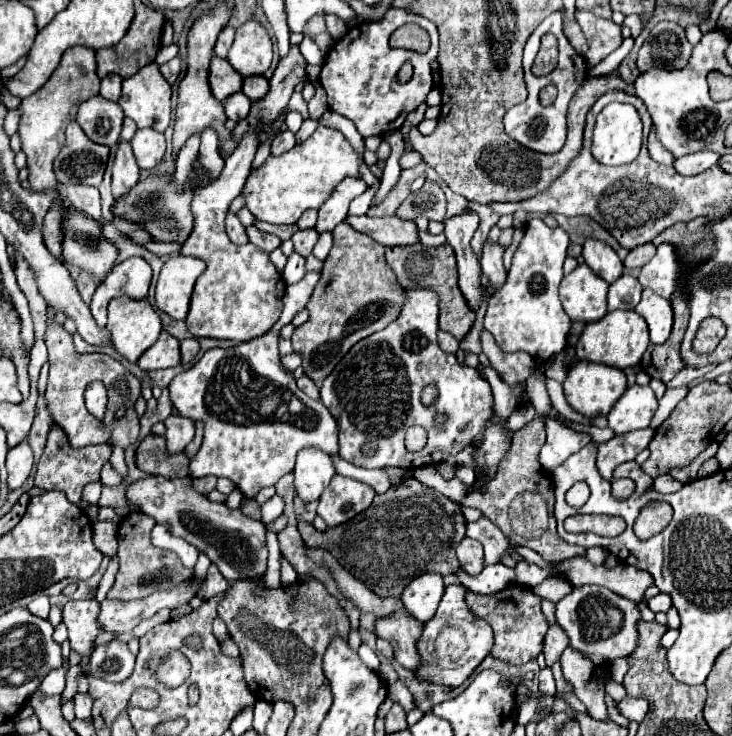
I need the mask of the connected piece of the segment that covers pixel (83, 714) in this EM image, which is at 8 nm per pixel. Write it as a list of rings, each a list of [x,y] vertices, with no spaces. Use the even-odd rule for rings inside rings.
[[[77,693],[73,699],[75,715],[81,719],[91,719],[91,705],[93,699],[89,693]]]

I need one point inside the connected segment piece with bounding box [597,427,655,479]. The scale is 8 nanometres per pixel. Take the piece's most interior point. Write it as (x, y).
(621, 448)

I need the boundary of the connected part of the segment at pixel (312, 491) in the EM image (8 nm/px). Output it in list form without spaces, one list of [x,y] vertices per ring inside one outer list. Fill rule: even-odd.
[[[317,447],[301,449],[297,455],[295,473],[295,491],[303,501],[315,501],[321,497],[331,477],[335,475],[333,461],[327,453]]]

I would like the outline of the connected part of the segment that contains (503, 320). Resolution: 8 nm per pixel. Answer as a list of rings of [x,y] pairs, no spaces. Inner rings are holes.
[[[529,219],[525,237],[513,253],[513,263],[505,285],[489,299],[485,329],[493,333],[503,353],[525,351],[533,359],[547,361],[567,345],[571,319],[563,313],[559,301],[559,283],[563,261],[567,257],[567,233],[561,227],[547,227],[541,219]]]

